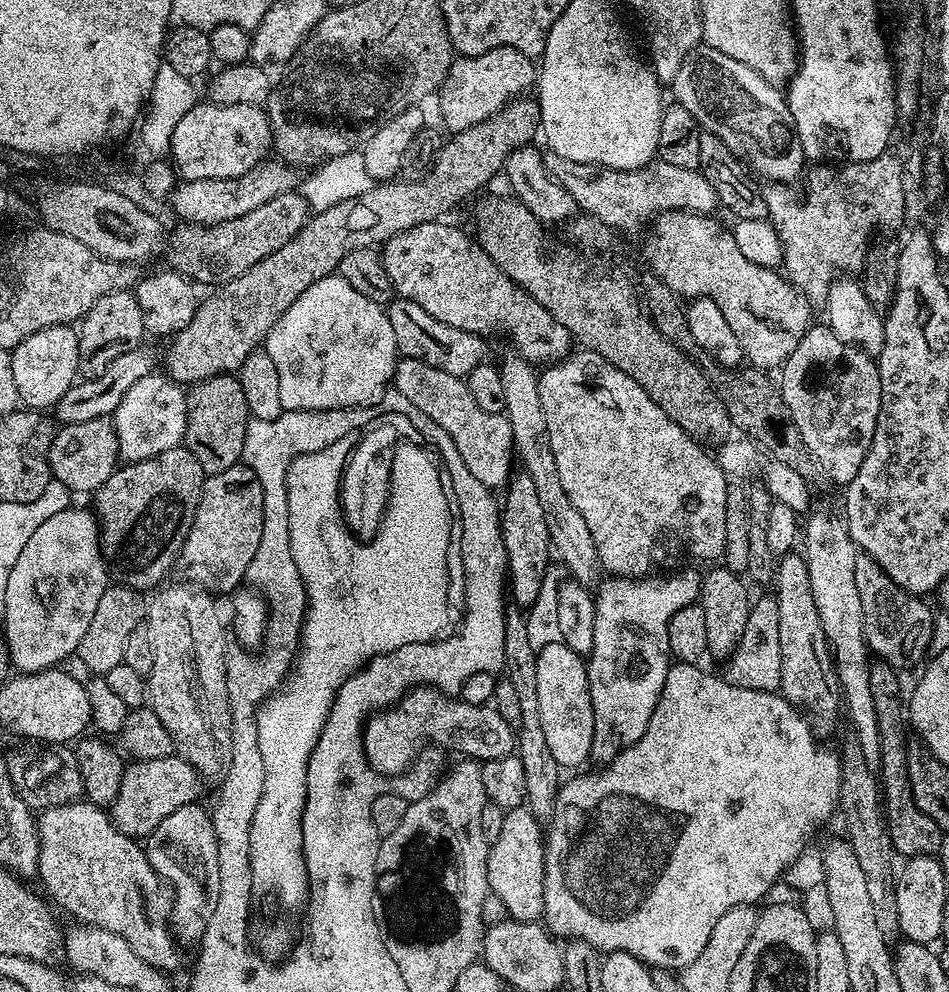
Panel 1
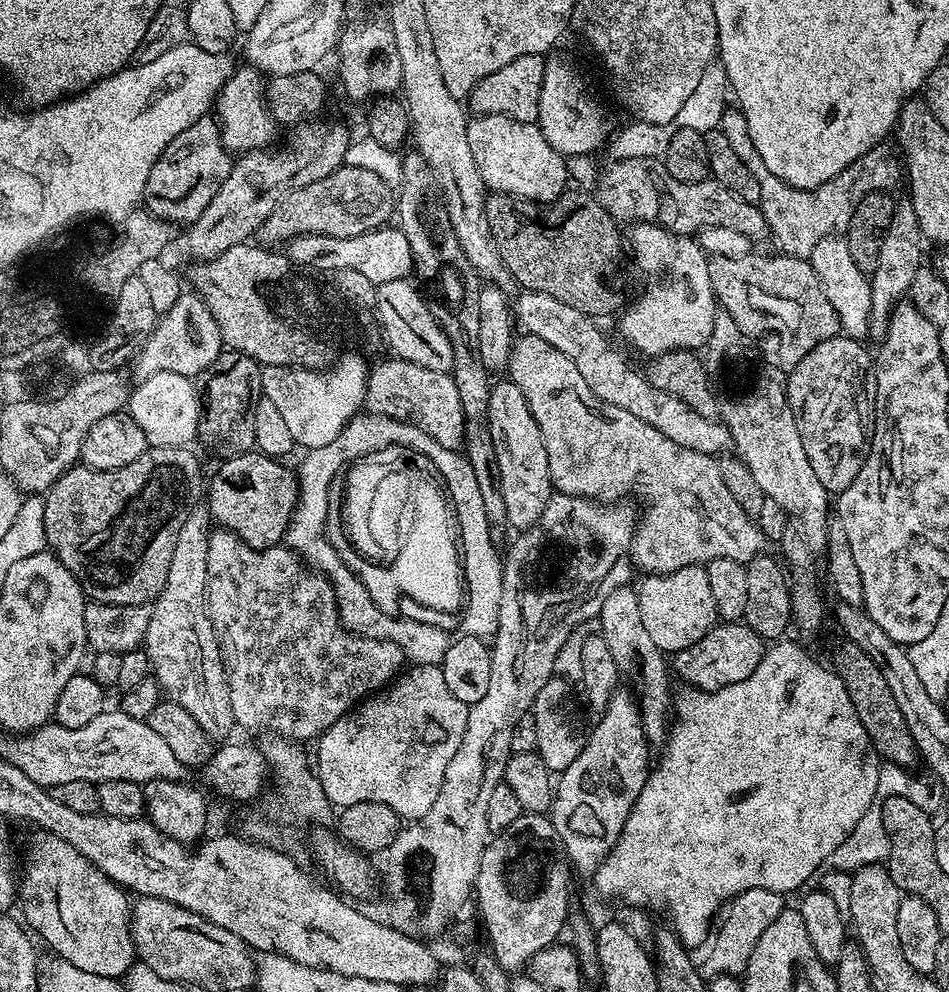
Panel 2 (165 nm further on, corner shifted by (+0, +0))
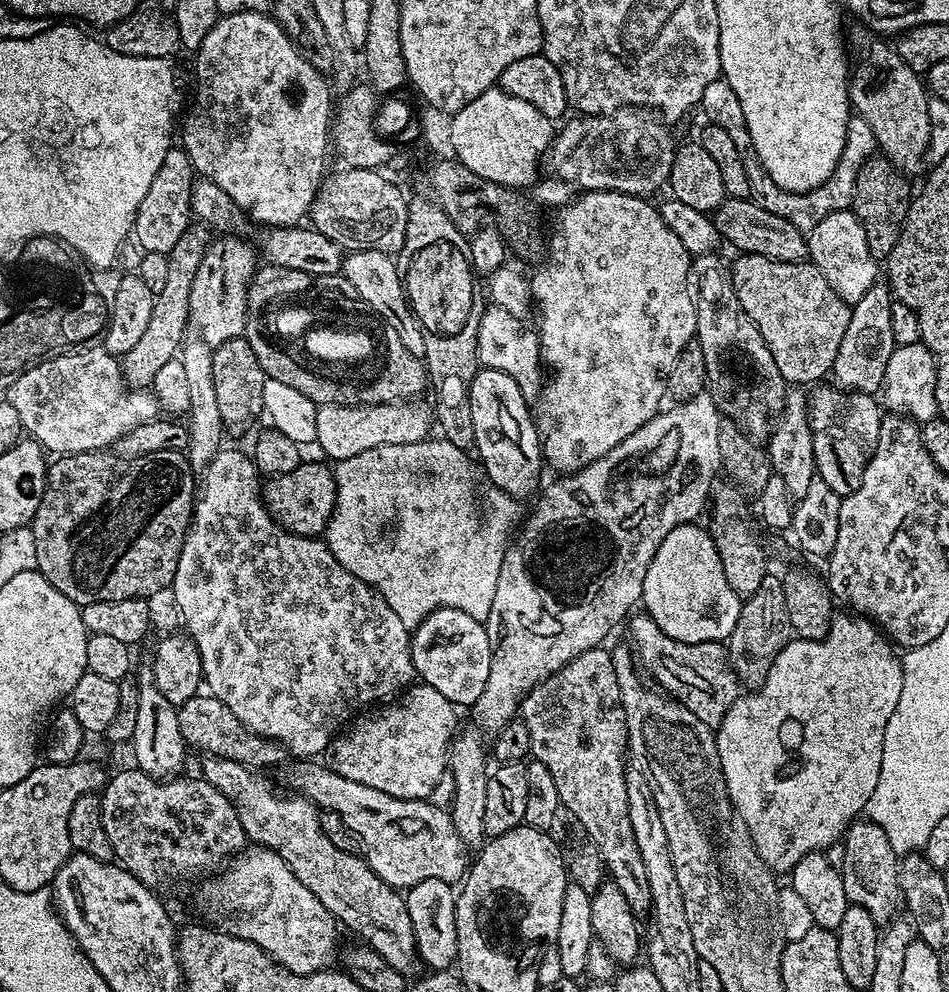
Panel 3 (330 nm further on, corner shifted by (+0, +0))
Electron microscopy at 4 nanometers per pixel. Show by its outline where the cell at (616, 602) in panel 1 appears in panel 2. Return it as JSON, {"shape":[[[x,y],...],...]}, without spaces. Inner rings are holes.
{"shape":[[[618,690],[610,698],[606,710],[599,717],[600,720],[587,733],[584,748],[578,758],[567,766],[564,772],[559,773],[554,784],[550,819],[556,837],[560,839],[560,847],[571,867],[584,878],[591,878],[596,873],[597,866],[610,854],[610,850],[618,842],[622,830],[626,826],[626,818],[638,802],[638,794],[642,794],[642,786],[646,786],[650,771],[648,751],[650,745],[644,737],[644,727],[640,717],[639,703],[631,691]]]}

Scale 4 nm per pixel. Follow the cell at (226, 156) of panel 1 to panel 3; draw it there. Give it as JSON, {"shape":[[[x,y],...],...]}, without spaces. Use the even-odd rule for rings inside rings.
{"shape":[[[183,147],[169,148],[166,158],[162,158],[162,166],[158,174],[154,174],[154,182],[150,182],[150,190],[146,190],[146,198],[142,198],[142,206],[138,206],[134,240],[136,236],[144,252],[167,254],[170,250],[174,250],[174,242],[182,238],[182,234],[190,227],[190,221],[193,219],[193,183],[194,169],[191,158],[185,154]]]}

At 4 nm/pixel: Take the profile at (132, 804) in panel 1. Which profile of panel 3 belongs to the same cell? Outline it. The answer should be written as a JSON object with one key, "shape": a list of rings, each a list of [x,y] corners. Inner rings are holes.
{"shape":[[[296,762],[292,768],[292,788],[296,794],[316,805],[317,809],[336,812],[346,822],[346,826],[360,840],[366,849],[368,864],[391,888],[407,890],[418,886],[418,882],[426,882],[426,878],[438,878],[456,882],[465,875],[470,864],[470,856],[464,847],[458,830],[454,830],[451,811],[435,808],[428,800],[403,800],[394,798],[382,790],[374,790],[372,786],[362,786],[362,782],[354,782],[354,778],[342,778],[330,766],[324,768],[320,762]]]}

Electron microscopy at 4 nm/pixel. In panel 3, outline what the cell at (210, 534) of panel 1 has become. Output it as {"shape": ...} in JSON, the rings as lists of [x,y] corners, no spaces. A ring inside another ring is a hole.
{"shape":[[[301,462],[297,468],[290,470],[290,474],[271,477],[263,485],[262,495],[269,514],[287,532],[316,538],[328,525],[336,505],[336,477],[333,469],[327,463],[324,464]]]}

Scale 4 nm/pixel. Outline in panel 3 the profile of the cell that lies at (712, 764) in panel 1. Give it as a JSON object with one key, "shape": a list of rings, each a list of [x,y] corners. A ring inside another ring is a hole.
{"shape":[[[836,614],[831,617],[830,631],[823,640],[789,640],[778,658],[774,658],[774,666],[770,666],[763,686],[737,696],[730,710],[726,710],[726,718],[722,718],[719,728],[715,729],[720,769],[728,787],[728,801],[732,803],[733,813],[738,817],[743,831],[751,838],[762,862],[766,862],[766,866],[776,874],[791,873],[792,867],[802,862],[806,854],[824,850],[841,839],[853,821],[867,809],[870,794],[874,794],[874,786],[878,786],[878,774],[882,774],[882,742],[886,722],[890,722],[890,714],[894,714],[894,706],[898,706],[898,698],[902,695],[902,660],[888,637],[871,620],[859,614],[847,615]]]}

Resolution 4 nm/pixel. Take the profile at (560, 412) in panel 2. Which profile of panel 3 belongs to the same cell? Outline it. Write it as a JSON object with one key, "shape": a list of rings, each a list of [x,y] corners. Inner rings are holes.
{"shape":[[[495,306],[485,307],[482,322],[478,326],[478,350],[476,359],[483,367],[502,370],[502,374],[510,374],[514,382],[518,382],[518,390],[529,401],[535,401],[546,379],[545,369],[540,358],[540,340],[535,331],[522,326],[522,321],[514,318],[506,310]]]}

